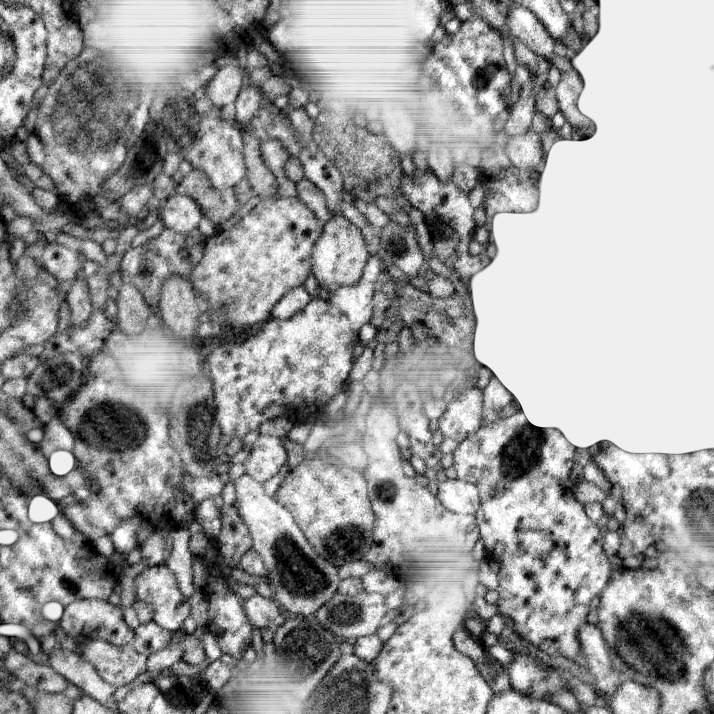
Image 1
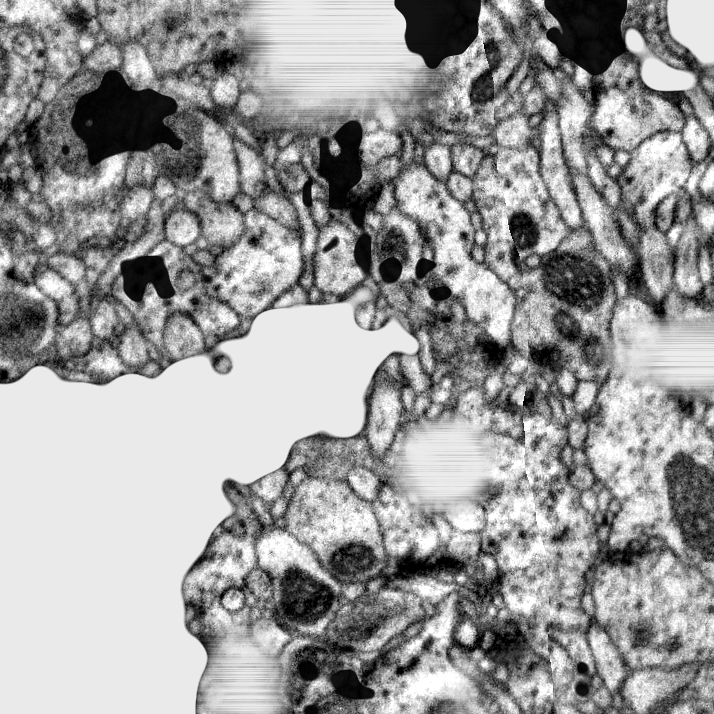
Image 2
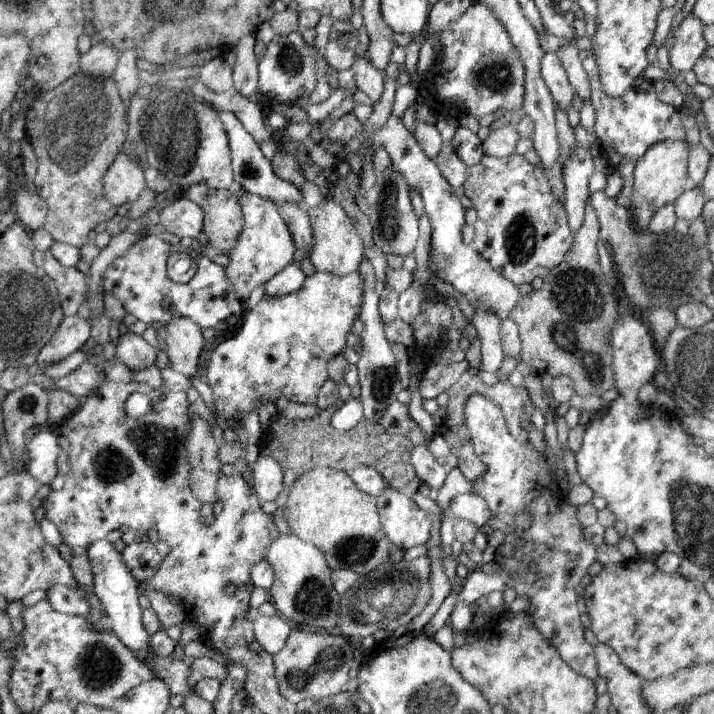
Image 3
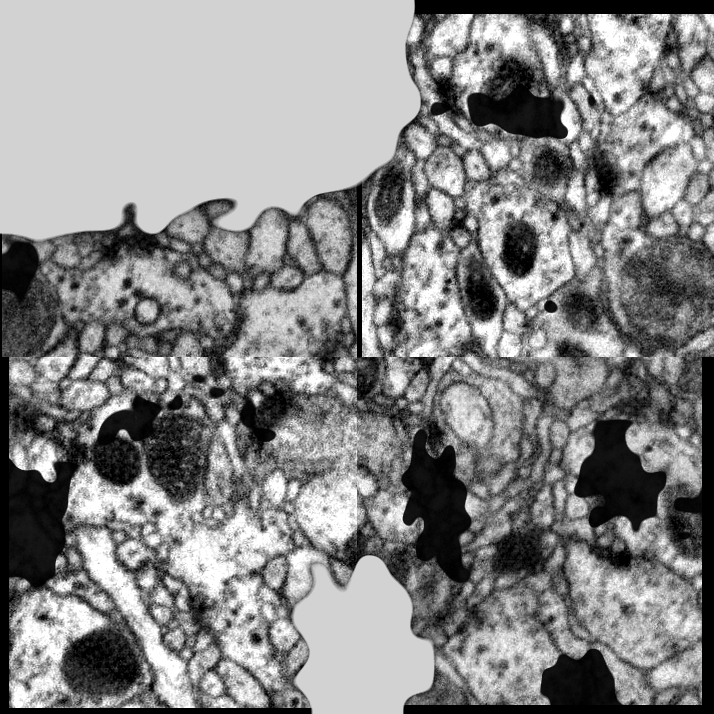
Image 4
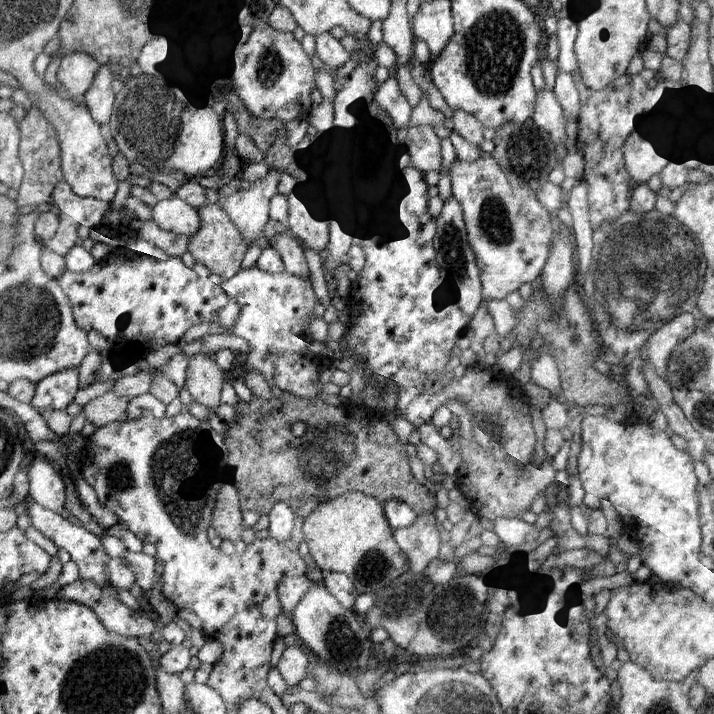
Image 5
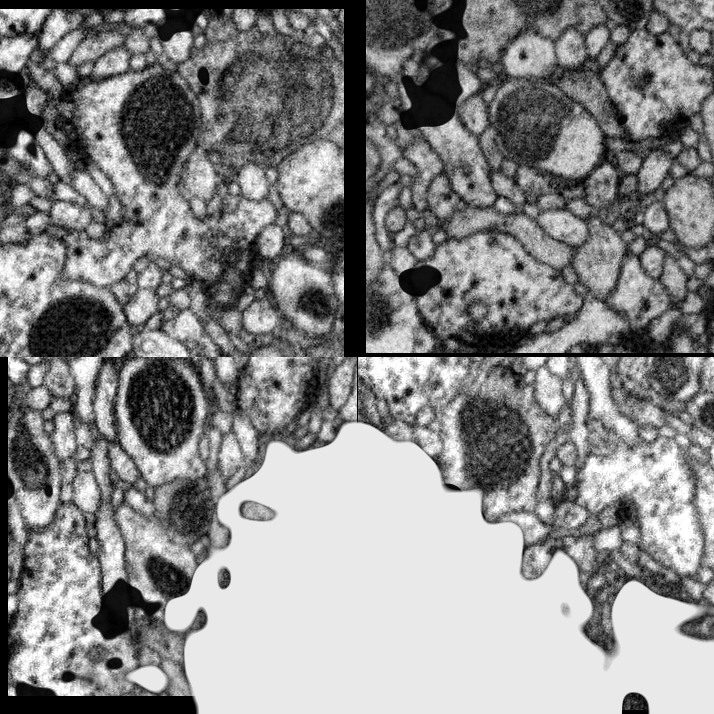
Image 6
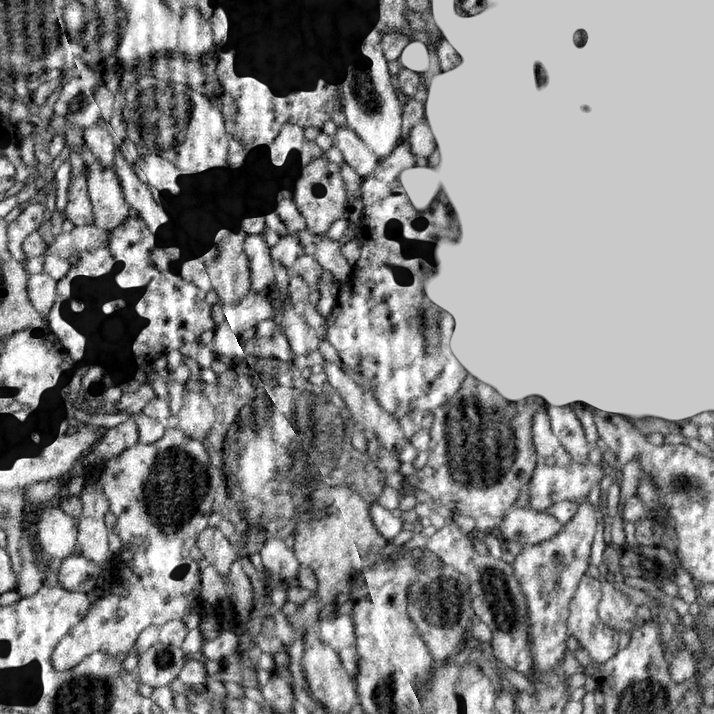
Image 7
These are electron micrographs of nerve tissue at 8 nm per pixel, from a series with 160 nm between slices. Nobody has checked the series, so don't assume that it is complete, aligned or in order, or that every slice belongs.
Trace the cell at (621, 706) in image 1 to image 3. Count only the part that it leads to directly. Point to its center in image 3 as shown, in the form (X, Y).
(680, 689)

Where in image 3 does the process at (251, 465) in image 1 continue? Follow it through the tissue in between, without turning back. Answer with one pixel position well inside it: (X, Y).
(268, 482)

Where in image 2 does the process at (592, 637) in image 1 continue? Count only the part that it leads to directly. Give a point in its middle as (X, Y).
(612, 670)

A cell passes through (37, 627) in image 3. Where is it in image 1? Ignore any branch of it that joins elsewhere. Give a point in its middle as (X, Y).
(120, 666)

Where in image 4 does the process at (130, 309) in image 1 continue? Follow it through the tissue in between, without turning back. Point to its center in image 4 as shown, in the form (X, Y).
(149, 357)

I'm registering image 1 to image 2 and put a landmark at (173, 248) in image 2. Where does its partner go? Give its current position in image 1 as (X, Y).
(171, 235)

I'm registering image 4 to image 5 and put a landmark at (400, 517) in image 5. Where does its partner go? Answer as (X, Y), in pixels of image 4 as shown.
(373, 500)

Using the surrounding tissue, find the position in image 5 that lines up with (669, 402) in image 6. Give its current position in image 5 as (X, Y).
(654, 398)

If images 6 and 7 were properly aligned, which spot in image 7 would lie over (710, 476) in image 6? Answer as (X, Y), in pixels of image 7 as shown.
(704, 469)

